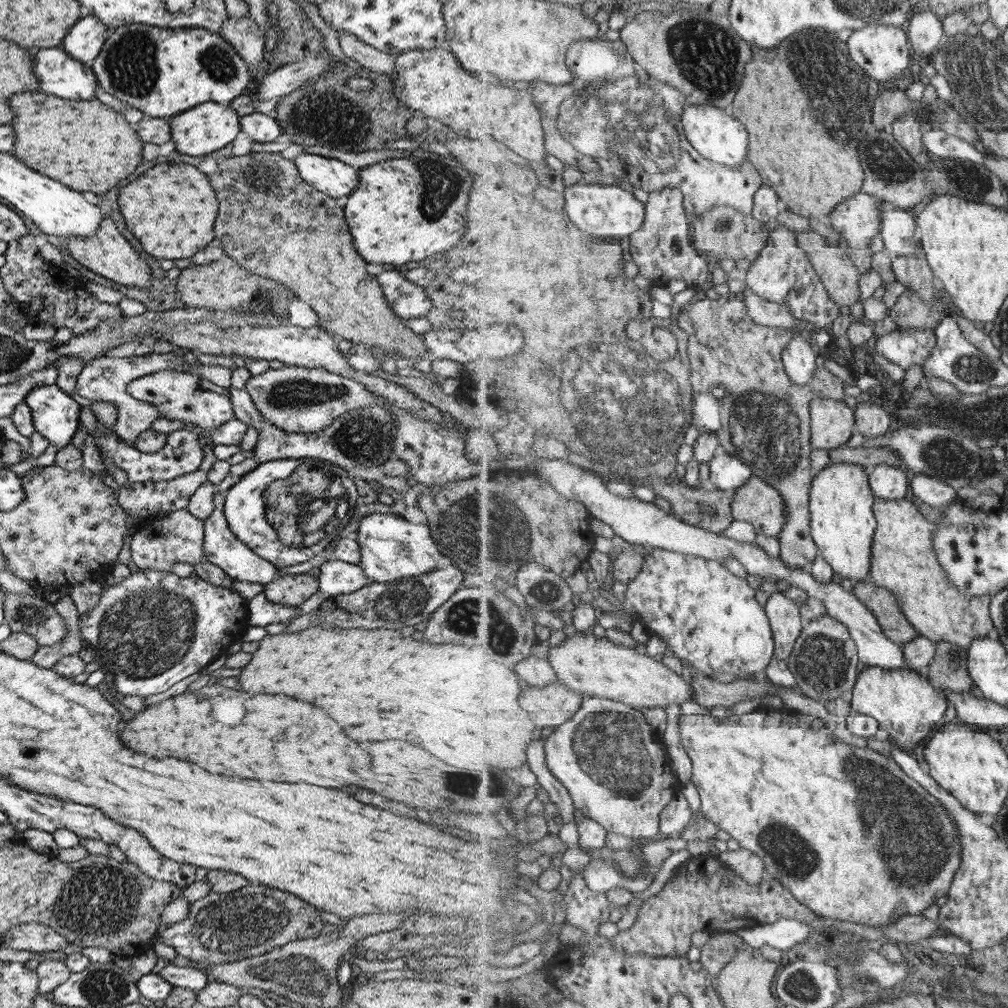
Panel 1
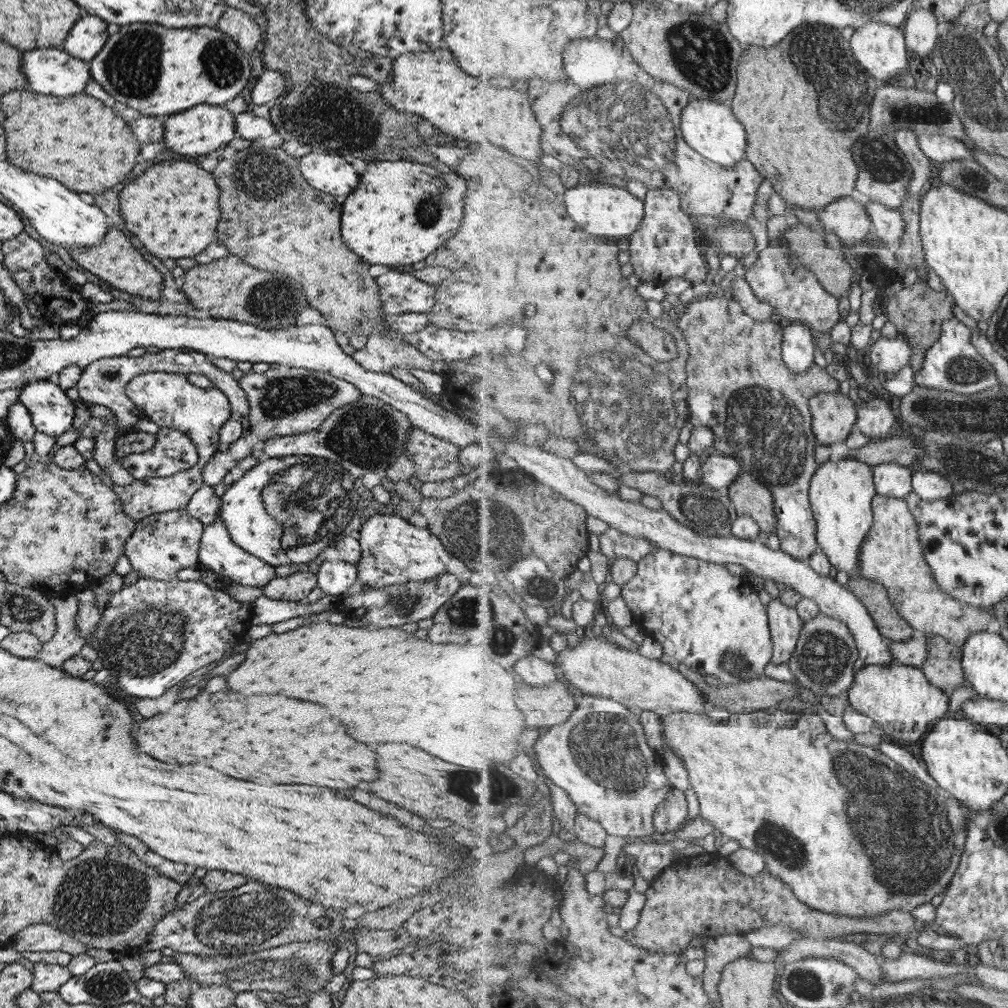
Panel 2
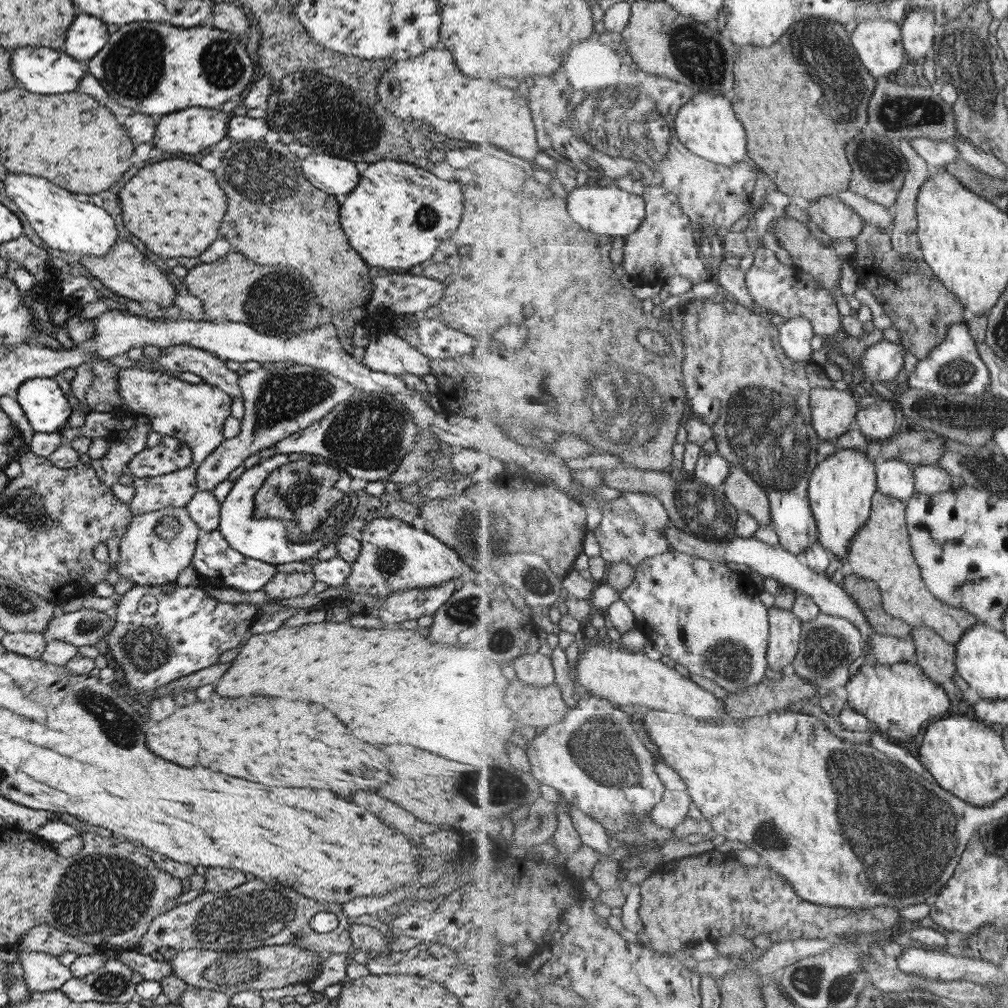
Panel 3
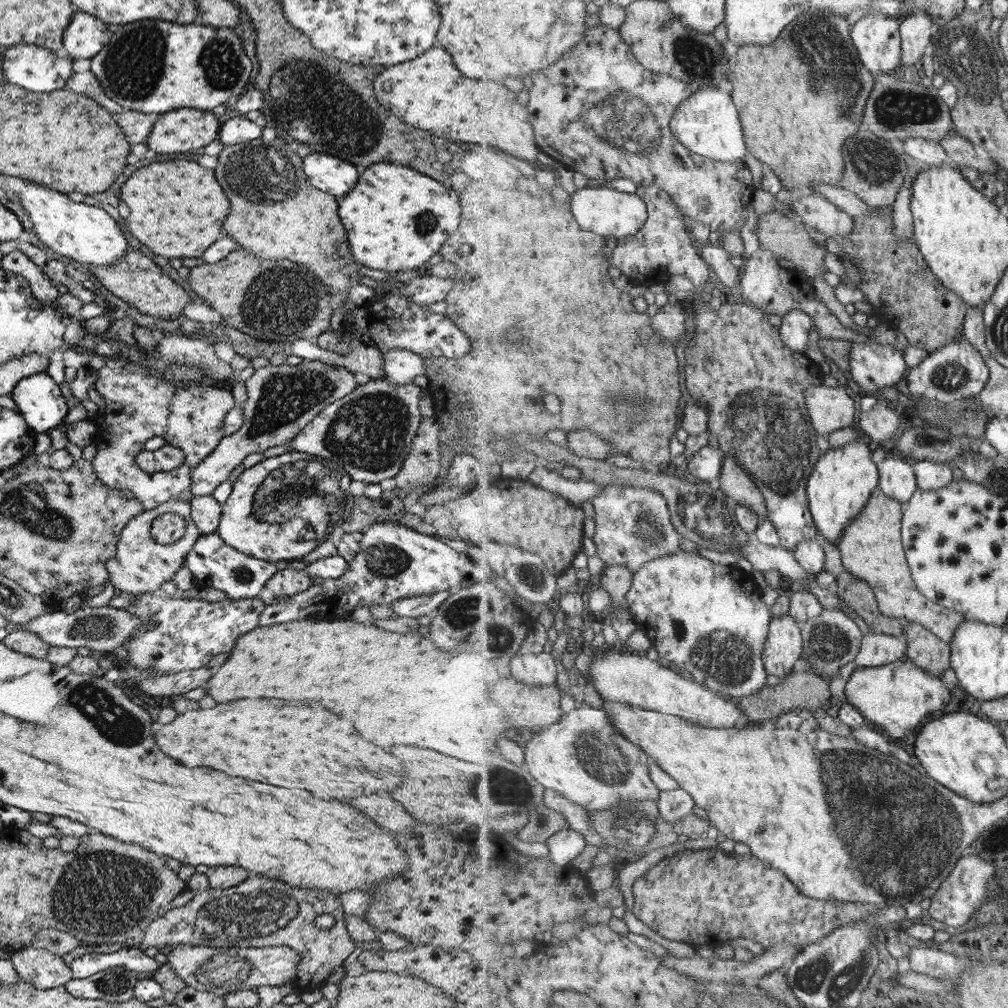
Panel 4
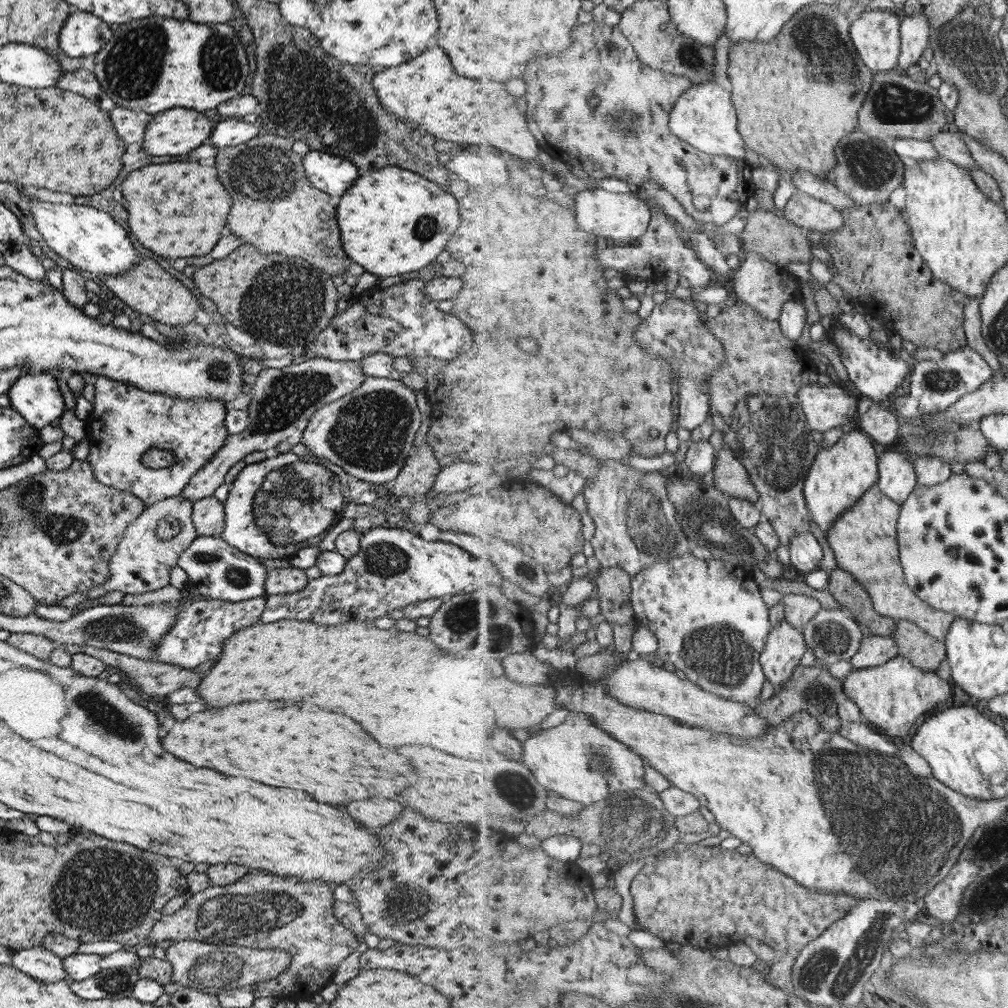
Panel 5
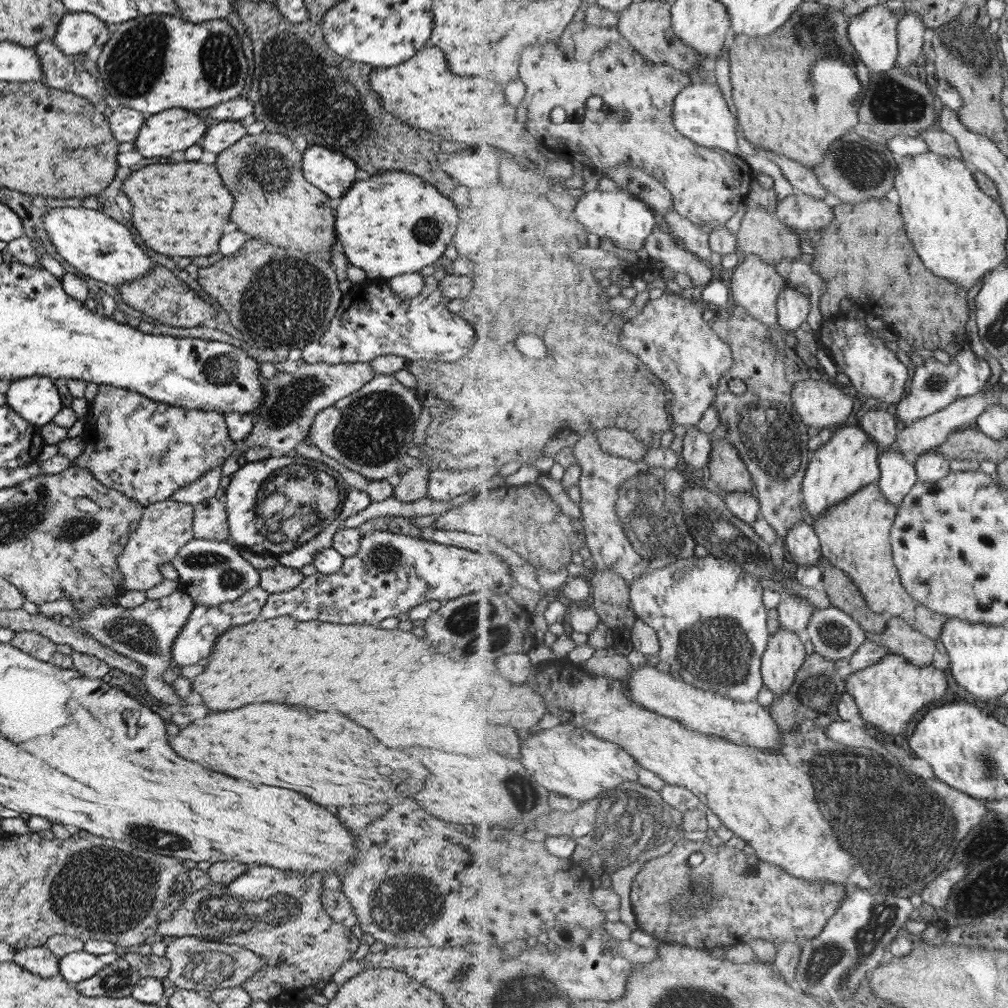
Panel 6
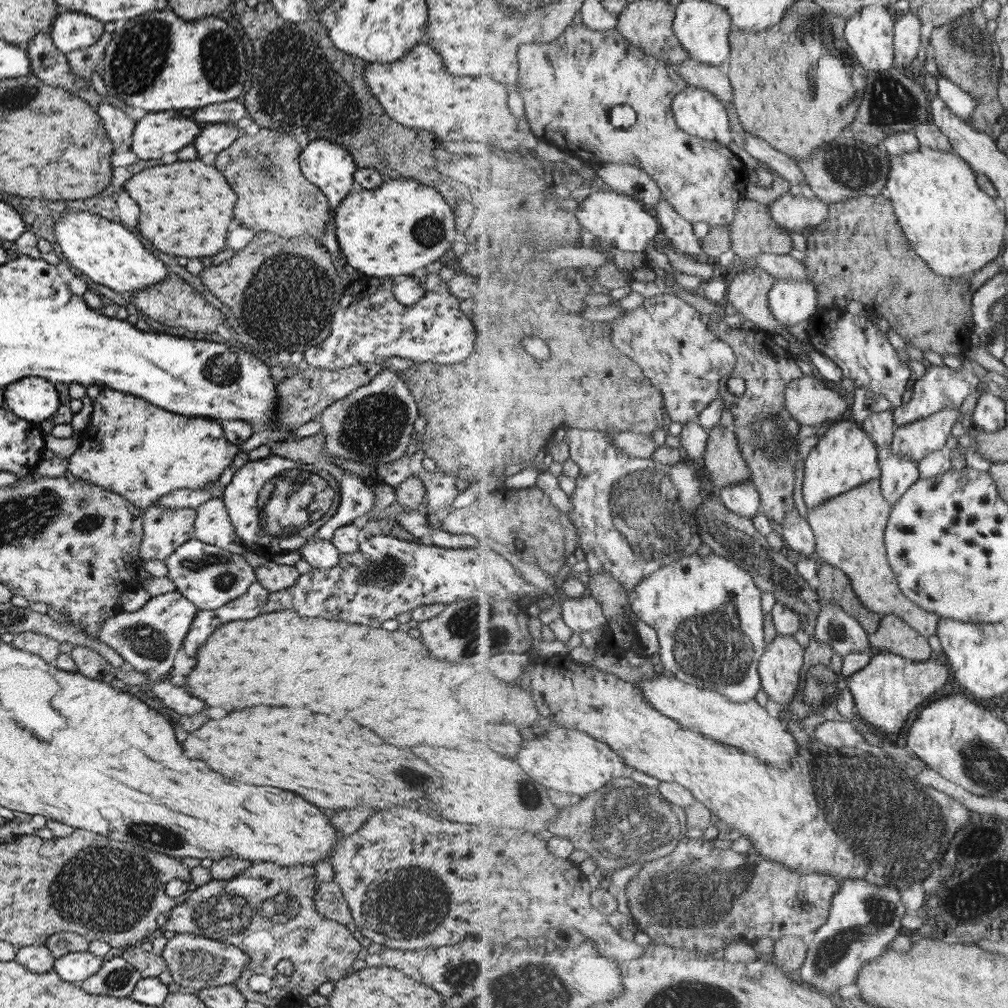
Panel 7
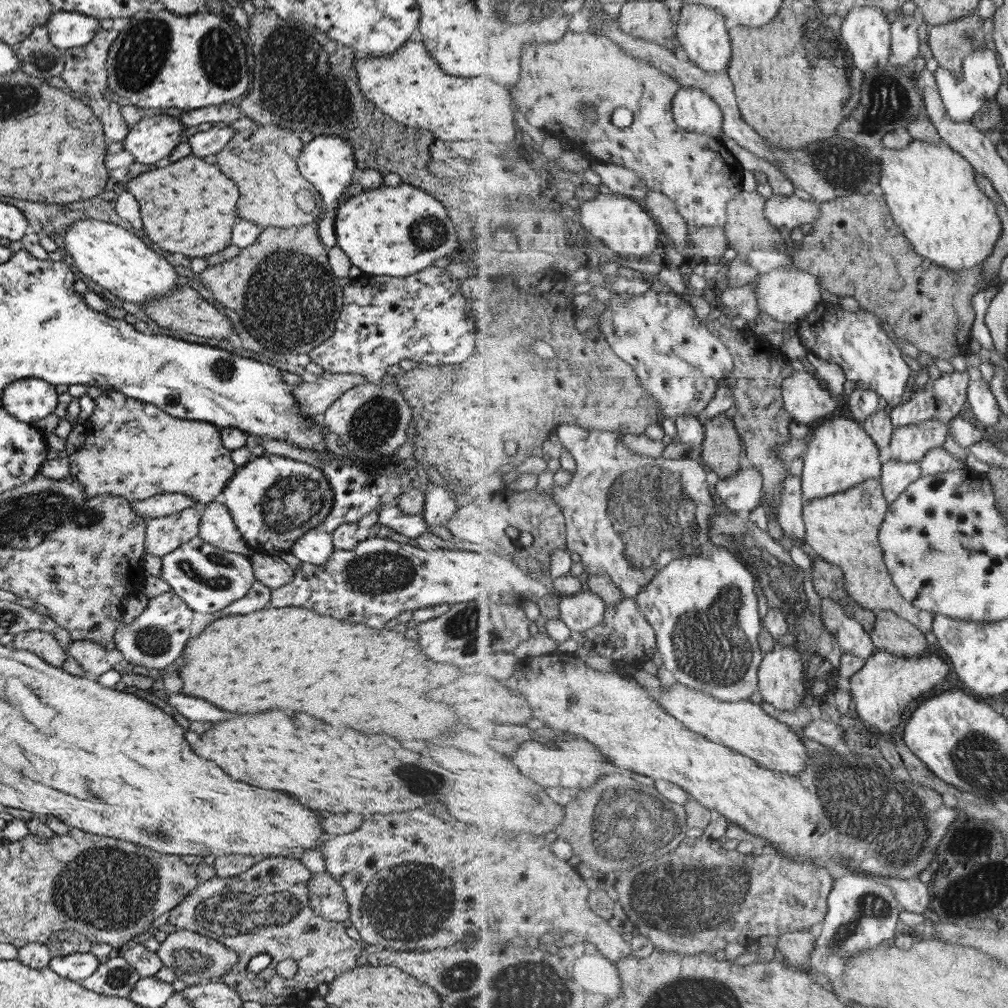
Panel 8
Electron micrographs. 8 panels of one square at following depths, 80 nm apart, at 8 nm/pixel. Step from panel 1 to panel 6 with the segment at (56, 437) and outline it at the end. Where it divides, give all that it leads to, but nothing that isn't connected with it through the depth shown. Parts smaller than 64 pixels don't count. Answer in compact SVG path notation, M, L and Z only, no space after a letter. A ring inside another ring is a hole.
M47 377L14 379L4 395L7 407L37 427L49 423L62 407L53 380Z

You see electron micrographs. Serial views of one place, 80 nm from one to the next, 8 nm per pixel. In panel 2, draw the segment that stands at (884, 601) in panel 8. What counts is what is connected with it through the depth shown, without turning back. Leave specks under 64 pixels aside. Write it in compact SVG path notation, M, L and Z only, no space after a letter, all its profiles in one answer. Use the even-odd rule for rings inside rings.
M877 494L872 506L874 525L862 544L860 576L885 586L894 607L918 634L939 635L963 647L975 633L987 630L993 614L947 595L939 587L922 549L918 519L908 506L908 501Z

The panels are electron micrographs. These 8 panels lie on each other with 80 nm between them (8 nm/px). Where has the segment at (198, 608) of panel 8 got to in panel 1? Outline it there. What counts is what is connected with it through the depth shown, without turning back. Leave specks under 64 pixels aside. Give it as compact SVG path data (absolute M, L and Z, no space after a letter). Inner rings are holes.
M219 492L213 494L212 513L209 518L204 520L202 544L204 559L218 566L229 578L233 578L233 582L239 586L247 583L268 584L277 576L277 569L270 562L259 558L257 554L251 552L247 546L233 536L222 513L224 497L225 495L221 496Z

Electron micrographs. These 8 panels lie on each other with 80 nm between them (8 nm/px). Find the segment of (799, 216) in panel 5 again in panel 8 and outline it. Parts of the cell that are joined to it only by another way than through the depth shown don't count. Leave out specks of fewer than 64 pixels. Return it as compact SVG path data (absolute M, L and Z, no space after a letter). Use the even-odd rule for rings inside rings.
M772 195L766 199L765 214L773 226L784 231L797 228L805 222L815 225L820 217L821 206L813 200L805 201L796 195Z

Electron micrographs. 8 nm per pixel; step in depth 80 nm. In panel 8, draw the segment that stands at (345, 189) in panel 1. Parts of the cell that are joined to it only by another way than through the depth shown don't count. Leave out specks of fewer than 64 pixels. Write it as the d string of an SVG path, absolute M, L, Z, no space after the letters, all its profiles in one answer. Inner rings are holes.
M317 136L317 138L312 138L302 145L302 149L296 158L296 167L299 174L311 186L315 187L322 198L322 206L326 210L326 216L323 216L318 222L318 237L324 248L331 248L336 243L331 212L335 212L335 204L341 196L341 192L350 184L351 172L355 168L351 146L347 146L347 142L343 142L343 138Z

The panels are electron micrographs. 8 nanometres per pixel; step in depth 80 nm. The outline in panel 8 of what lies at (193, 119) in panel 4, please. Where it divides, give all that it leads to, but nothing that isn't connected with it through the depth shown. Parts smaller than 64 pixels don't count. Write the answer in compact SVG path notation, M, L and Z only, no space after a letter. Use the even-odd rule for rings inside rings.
M159 113L142 118L128 128L122 148L133 156L135 162L153 164L155 160L168 156L181 142L184 130L177 113Z

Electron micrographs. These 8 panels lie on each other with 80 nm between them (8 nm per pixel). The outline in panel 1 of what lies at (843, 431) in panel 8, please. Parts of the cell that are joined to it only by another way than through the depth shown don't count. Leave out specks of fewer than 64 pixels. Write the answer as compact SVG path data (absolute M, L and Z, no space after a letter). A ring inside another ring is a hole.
M829 463L814 476L810 490L811 534L814 541L834 571L854 584L870 580L872 546L878 527L874 513L877 497L870 485L870 473L859 463Z

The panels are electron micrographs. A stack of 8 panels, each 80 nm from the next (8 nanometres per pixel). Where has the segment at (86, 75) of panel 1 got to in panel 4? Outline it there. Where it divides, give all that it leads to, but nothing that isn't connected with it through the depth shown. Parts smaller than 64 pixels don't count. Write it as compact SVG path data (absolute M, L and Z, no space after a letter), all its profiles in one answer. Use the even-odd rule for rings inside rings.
M11 46L3 52L3 76L5 82L12 85L19 86L21 89L25 89L31 92L49 92L60 88L64 88L66 80L72 76L73 69L71 69L73 59L69 59L62 53L55 54L54 51L47 50L46 48L37 46Z

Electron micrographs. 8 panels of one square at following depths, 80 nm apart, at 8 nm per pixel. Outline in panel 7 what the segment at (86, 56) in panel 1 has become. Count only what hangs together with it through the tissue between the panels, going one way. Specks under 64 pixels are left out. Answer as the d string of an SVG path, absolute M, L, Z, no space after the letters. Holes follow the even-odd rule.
M58 12L49 28L53 46L64 55L91 46L103 34L103 23L88 14Z

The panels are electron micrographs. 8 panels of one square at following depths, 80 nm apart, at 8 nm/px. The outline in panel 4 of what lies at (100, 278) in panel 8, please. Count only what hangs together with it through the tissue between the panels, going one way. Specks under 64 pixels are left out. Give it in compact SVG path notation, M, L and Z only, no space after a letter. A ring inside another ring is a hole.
M29 182L18 193L18 197L31 219L37 238L54 253L71 258L83 266L106 266L120 260L128 250L129 245L115 220L89 200L74 202L67 199L65 193L49 190L33 182Z

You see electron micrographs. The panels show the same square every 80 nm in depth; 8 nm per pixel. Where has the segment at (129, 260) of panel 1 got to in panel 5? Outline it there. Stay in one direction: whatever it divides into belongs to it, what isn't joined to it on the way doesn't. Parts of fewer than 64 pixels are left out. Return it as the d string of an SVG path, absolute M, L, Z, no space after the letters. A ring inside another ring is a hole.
M142 257L126 272L116 274L116 276L104 276L101 280L111 290L111 293L130 309L148 316L153 322L159 322L169 327L179 327L191 323L195 319L193 315L202 310L197 298L185 285L171 277L161 265L148 257Z

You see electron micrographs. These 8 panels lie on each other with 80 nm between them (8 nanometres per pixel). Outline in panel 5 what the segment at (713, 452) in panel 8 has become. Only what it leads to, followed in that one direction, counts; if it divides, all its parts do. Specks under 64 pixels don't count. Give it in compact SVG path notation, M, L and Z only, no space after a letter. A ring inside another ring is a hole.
M723 446L717 453L713 474L713 486L721 492L760 505L760 494L751 480L750 472L733 450Z

